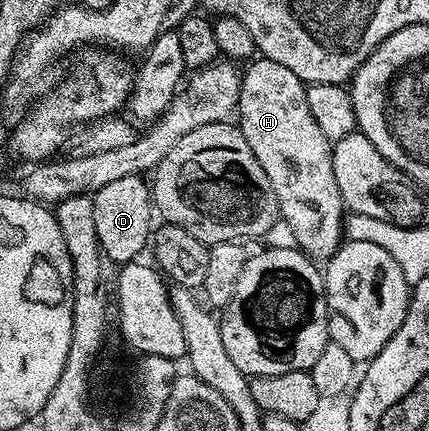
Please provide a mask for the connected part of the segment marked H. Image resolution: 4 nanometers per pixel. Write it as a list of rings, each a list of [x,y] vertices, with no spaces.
[[[261,56],[255,57],[245,69],[241,71],[236,125],[244,140],[248,140],[248,148],[252,148],[256,160],[260,160],[260,168],[264,168],[268,180],[272,180],[278,213],[281,221],[292,228],[297,247],[317,261],[328,260],[344,241],[344,207],[340,188],[336,186],[336,175],[332,172],[332,143],[324,132],[320,132],[308,108],[307,83],[300,81],[296,72],[288,72],[284,64]]]

